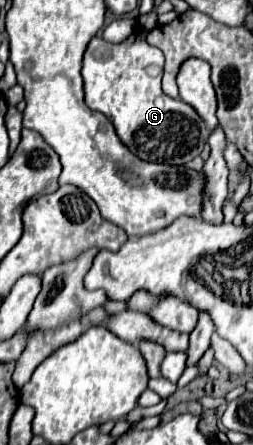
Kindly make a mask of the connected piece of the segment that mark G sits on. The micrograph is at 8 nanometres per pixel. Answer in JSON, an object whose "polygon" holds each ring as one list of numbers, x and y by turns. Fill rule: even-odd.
{"polygon":[[136,30,118,44,106,42,100,36,90,40,82,68,86,104,112,120,118,138,138,158,166,162,170,148,170,164,186,164,202,152,210,132,190,104,162,92,164,54,160,48,148,44,146,36,146,30]]}

